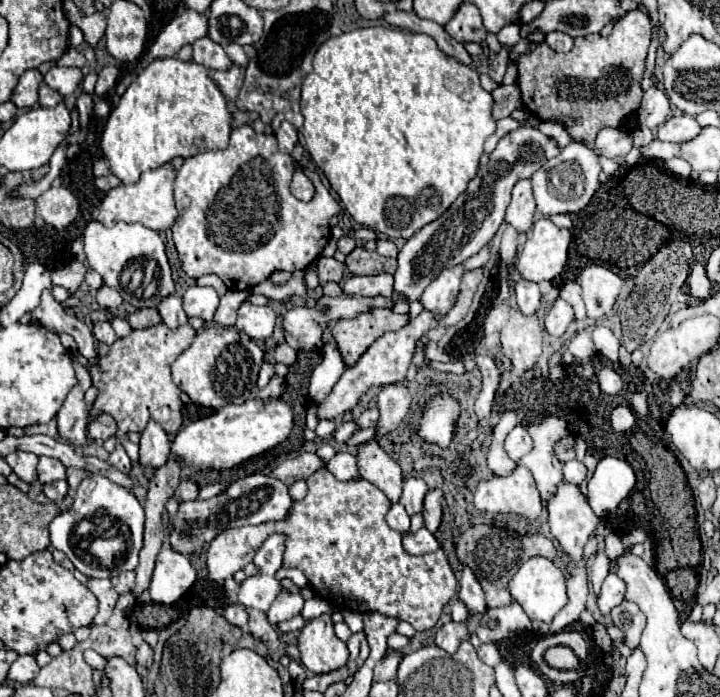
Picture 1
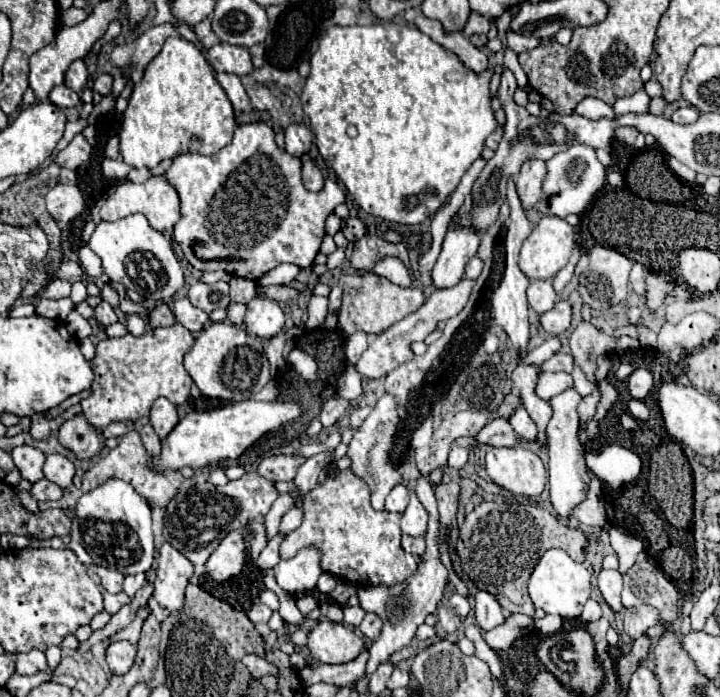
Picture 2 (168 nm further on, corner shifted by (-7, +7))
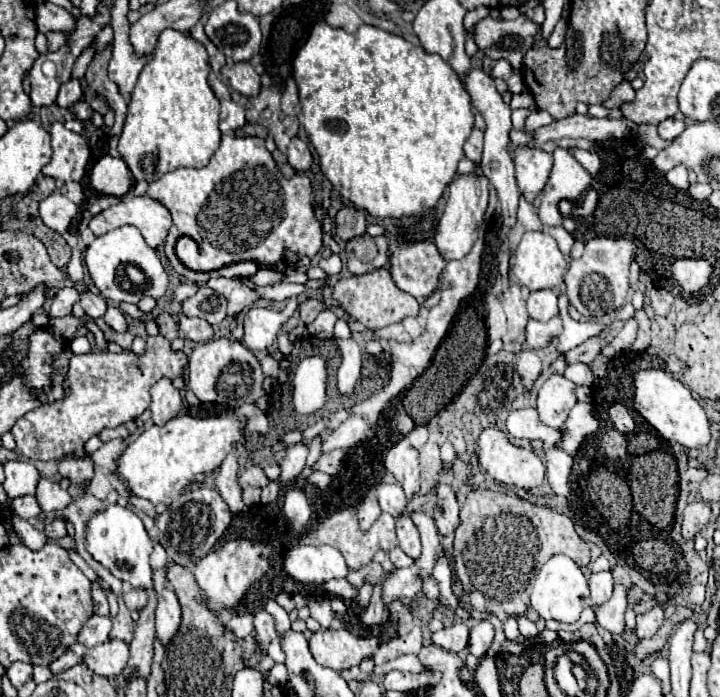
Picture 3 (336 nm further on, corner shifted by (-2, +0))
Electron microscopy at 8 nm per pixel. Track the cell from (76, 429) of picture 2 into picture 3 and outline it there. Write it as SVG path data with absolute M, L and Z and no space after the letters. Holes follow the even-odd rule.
M84 454L82 458L74 458L74 456L62 456L58 460L58 470L64 478L68 478L74 484L82 484L86 480L92 478L94 474L94 464L90 460L88 454Z

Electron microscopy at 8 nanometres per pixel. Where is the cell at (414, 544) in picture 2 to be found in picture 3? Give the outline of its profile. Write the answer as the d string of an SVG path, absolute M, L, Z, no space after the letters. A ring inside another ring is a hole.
M392 548L390 552L390 560L392 560L392 564L396 566L396 568L406 568L406 566L410 566L414 560L408 556L408 554L404 554L400 548Z

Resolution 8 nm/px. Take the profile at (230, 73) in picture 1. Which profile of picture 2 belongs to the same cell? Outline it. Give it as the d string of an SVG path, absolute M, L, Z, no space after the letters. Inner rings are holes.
M217 73L217 81L219 85L225 89L235 113L241 113L241 111L251 111L251 103L249 103L249 97L241 85L241 79L237 75L231 75L231 73Z

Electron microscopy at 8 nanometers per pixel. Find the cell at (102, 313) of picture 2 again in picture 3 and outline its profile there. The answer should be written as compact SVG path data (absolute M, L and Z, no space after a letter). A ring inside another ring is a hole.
M88 290L88 292L84 292L84 294L80 296L80 304L82 304L86 316L90 316L90 318L94 318L94 320L96 320L96 318L102 318L104 312L106 312L106 308L108 308L106 300L104 300L98 292L92 292L92 290Z

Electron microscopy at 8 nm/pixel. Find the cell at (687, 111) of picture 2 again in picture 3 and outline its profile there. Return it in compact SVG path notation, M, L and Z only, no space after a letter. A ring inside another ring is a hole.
M668 118L668 120L664 120L664 122L658 124L658 134L660 134L660 138L664 138L664 140L672 140L672 138L676 138L684 128L686 128L686 122L684 122L684 120Z

